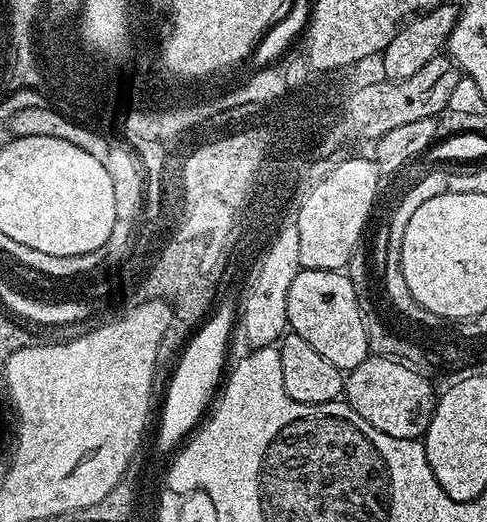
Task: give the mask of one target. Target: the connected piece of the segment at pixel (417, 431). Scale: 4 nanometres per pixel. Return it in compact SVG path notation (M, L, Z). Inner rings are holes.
M368 356L364 363L360 363L355 369L349 370L344 377L344 400L353 407L360 419L368 419L376 431L384 431L384 435L392 435L396 439L418 439L423 436L428 423L434 414L436 389L430 386L431 378L425 373L417 373L409 370L400 361L392 357Z

